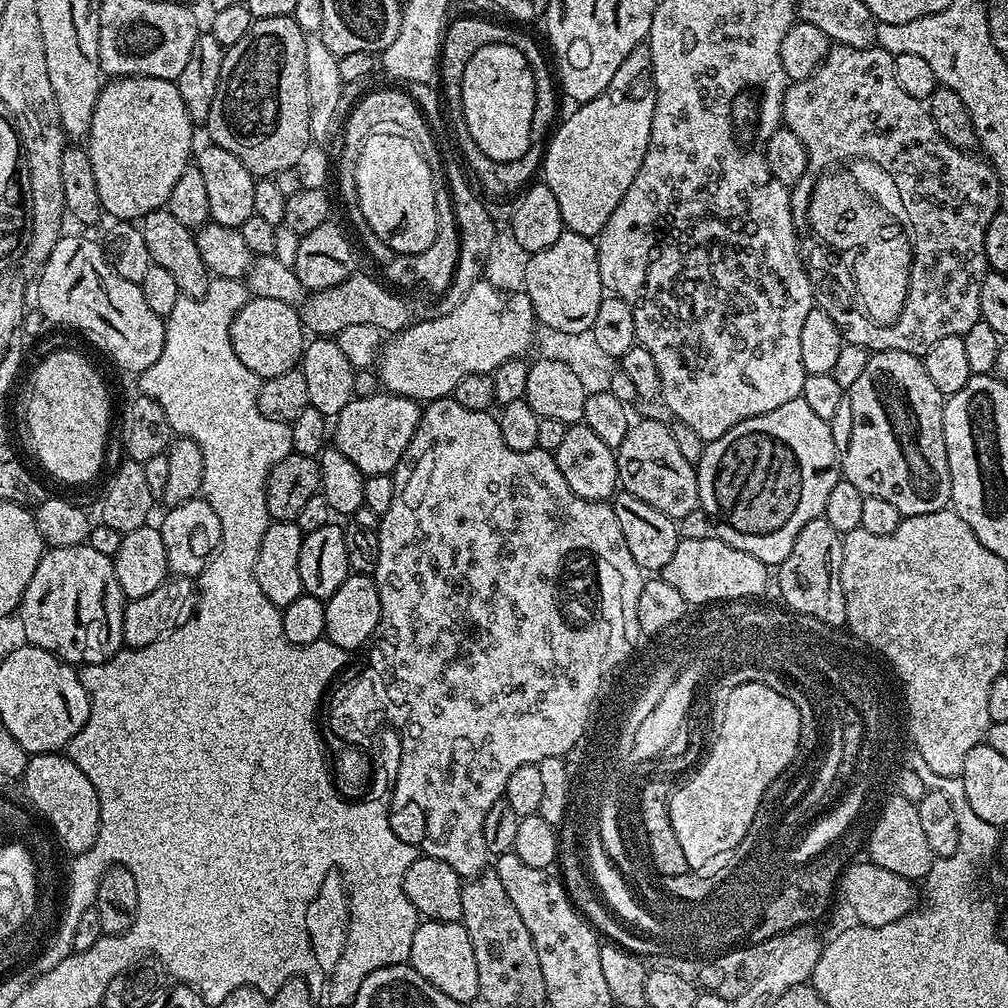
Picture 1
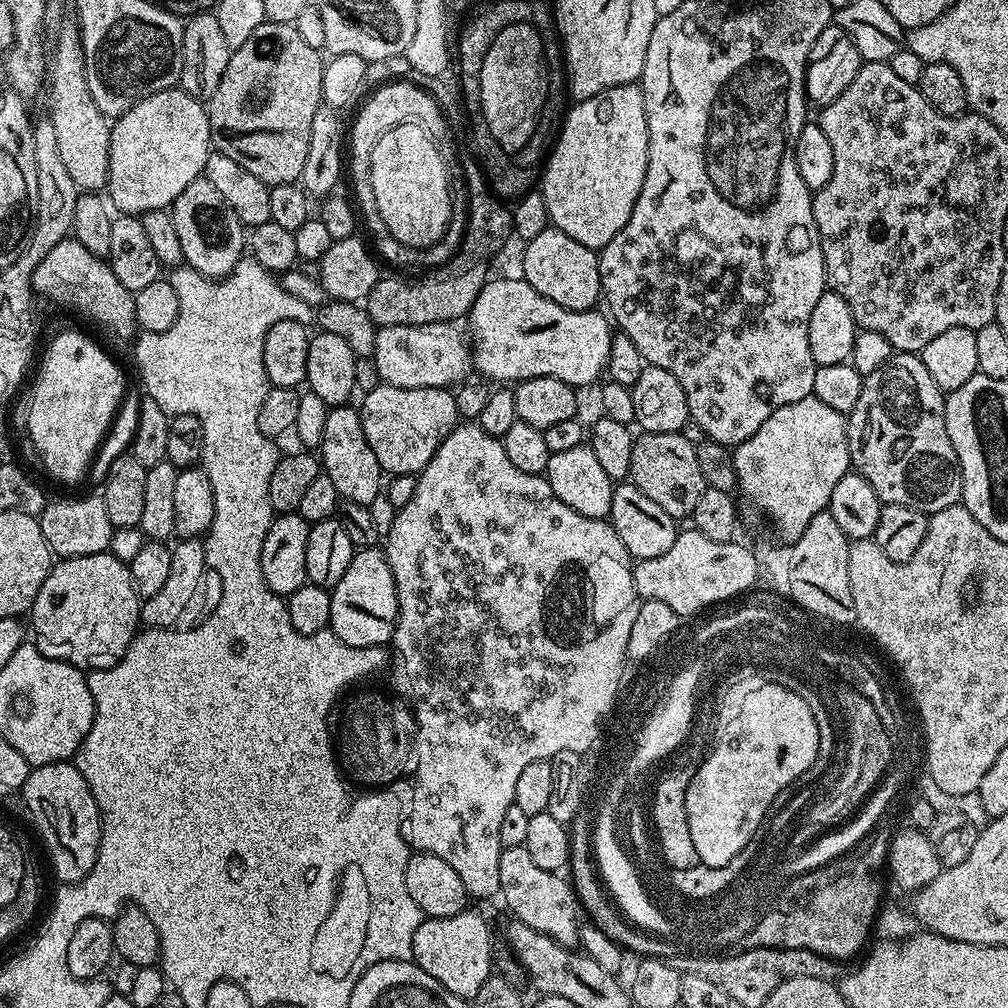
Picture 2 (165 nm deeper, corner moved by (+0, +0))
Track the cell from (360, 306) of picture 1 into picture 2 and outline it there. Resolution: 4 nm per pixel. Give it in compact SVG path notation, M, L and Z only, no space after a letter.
M468 266L463 269L465 272L461 276L448 276L445 280L424 280L421 284L411 284L408 280L385 275L377 280L374 290L370 290L368 295L366 307L370 318L379 327L463 321L474 306L478 294L484 289L486 275L482 269L480 266Z

